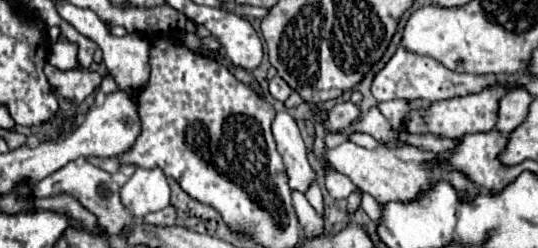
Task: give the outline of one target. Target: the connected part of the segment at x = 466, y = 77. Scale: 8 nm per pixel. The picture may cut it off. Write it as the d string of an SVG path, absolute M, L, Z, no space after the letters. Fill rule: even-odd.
M397 48L397 52L391 56L391 60L385 64L385 68L375 74L373 84L371 84L371 94L379 102L395 100L395 98L405 98L405 100L423 98L423 100L435 102L435 100L445 100L451 96L465 96L467 92L479 92L495 82L497 82L497 76L493 76L493 74L473 76L473 74L451 72L429 56L417 56L417 54L407 52L405 48Z

